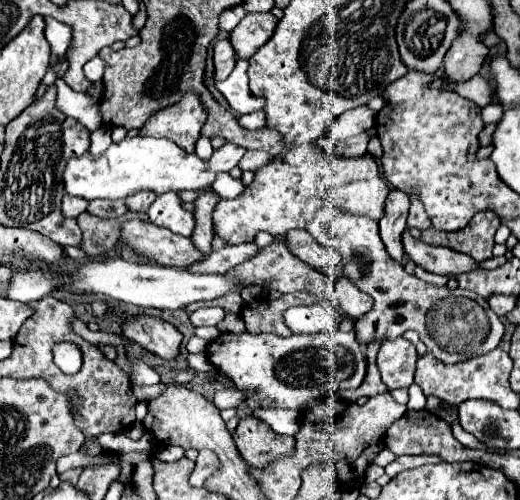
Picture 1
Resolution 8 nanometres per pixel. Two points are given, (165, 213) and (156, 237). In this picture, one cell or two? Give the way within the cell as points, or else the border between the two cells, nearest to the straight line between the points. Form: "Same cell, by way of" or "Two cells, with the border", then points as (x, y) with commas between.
Two cells, with the border (148, 221), (151, 221), (155, 226), (159, 226), (159, 228), (166, 228), (167, 230), (174, 232), (175, 234), (181, 234), (181, 236), (191, 237)

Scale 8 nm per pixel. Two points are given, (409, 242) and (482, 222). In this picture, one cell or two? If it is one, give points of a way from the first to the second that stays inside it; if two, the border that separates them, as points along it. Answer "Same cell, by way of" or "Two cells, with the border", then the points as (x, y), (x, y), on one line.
Two cells, with the border (420, 239), (420, 241), (426, 242), (428, 245), (446, 246), (448, 249), (467, 254), (467, 256), (471, 256), (477, 262)

